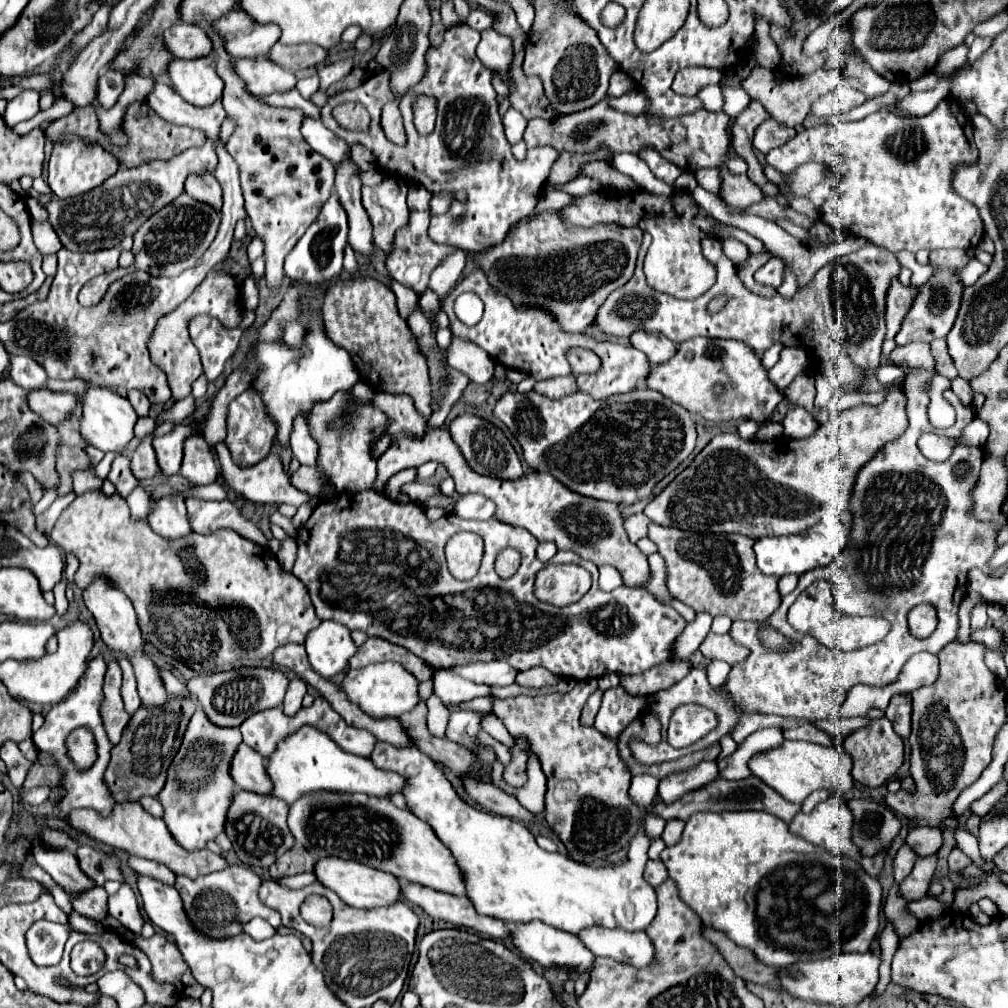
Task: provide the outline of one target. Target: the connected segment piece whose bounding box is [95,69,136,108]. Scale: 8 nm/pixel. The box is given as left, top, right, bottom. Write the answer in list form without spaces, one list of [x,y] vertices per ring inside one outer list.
[[[106,69],[100,73],[97,80],[97,100],[95,104],[101,108],[111,108],[117,102],[118,97],[124,89],[126,76],[136,74],[135,72],[119,72],[119,70]]]

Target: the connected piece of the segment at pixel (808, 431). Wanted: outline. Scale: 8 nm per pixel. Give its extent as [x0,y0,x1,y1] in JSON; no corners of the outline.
[783,406,819,438]

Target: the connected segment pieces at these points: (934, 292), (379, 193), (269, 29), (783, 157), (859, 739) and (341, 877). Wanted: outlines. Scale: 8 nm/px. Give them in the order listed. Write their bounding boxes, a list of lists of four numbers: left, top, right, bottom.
[[895,286,963,344],[363,178,407,252],[215,12,279,58],[767,98,983,252],[843,718,903,786],[313,858,399,908]]

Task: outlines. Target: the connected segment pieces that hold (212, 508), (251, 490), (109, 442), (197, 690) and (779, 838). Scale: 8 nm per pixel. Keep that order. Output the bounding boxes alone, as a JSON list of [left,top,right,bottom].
[[187,496,267,546],[215,444,309,506],[81,386,137,452],[187,666,289,726],[661,812,881,966]]

